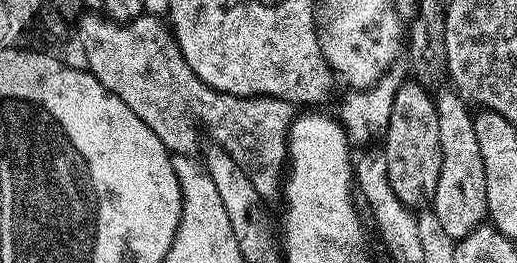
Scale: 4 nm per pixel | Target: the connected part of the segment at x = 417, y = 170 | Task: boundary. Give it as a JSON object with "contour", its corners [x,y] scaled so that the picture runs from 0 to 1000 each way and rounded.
{"contour":[[[793,300],[787,323],[785,312],[772,319],[745,536],[750,696],[758,696],[758,726],[766,726],[774,772],[803,802],[830,783],[843,741],[843,688],[851,681],[851,483],[843,471],[839,369],[807,304]]]}

